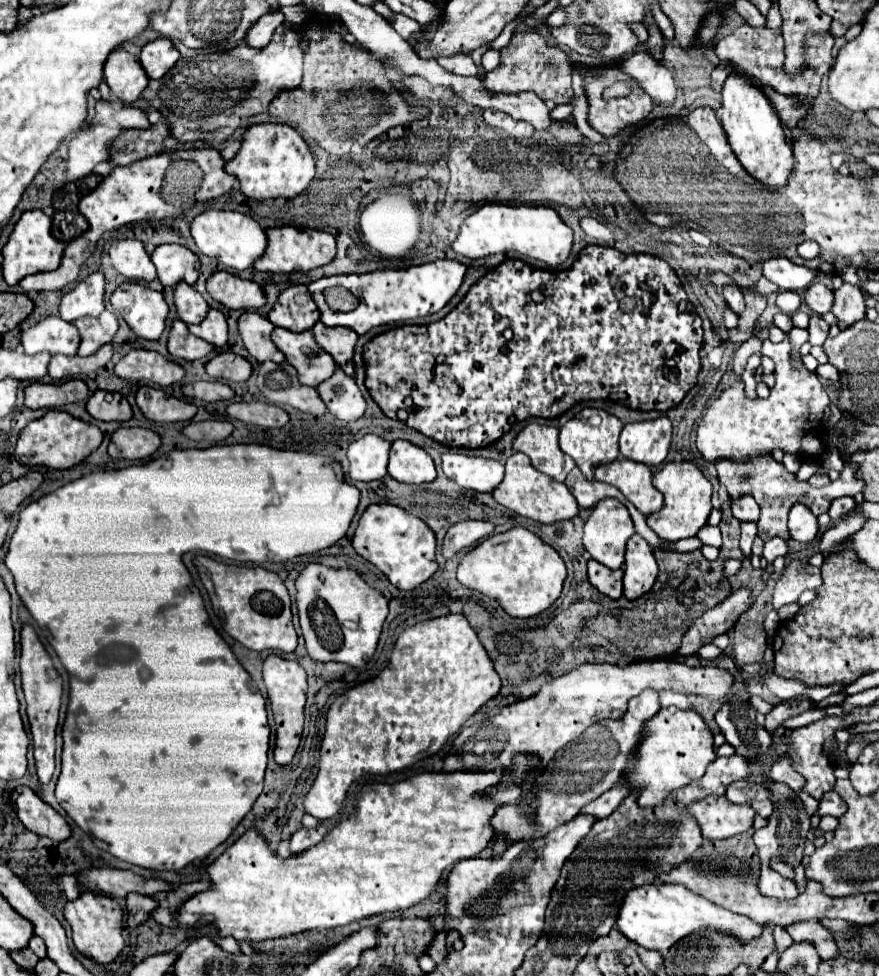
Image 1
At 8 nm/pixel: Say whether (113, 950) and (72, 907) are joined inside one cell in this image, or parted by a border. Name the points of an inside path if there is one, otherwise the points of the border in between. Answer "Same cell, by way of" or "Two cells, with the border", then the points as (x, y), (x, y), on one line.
Same cell, by way of (74, 919)

